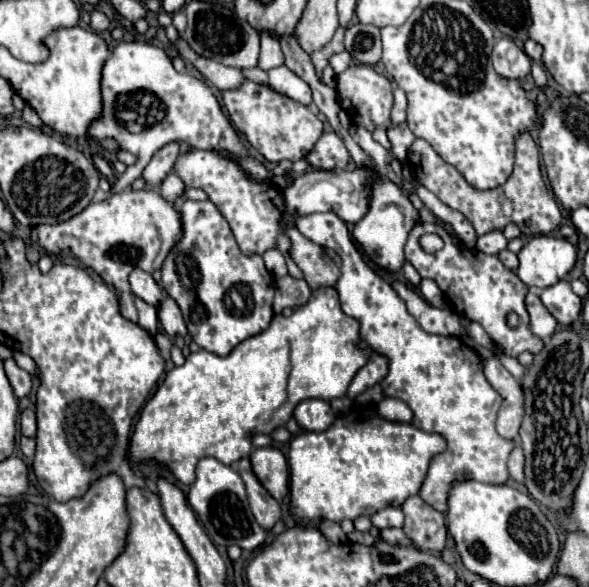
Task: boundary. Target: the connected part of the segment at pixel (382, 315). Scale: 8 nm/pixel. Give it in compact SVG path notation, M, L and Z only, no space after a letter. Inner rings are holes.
M318 212L294 220L308 240L332 248L342 258L342 274L336 282L342 310L360 322L360 346L368 346L390 358L388 374L382 380L384 396L406 402L414 412L412 426L440 434L448 444L444 452L432 458L418 492L420 498L432 508L446 512L448 490L458 476L486 484L504 484L508 480L506 462L512 448L518 446L518 440L504 440L504 436L496 432L500 394L488 384L478 352L468 348L460 338L426 334L408 314L404 302L390 284L364 262L346 224L334 212Z

